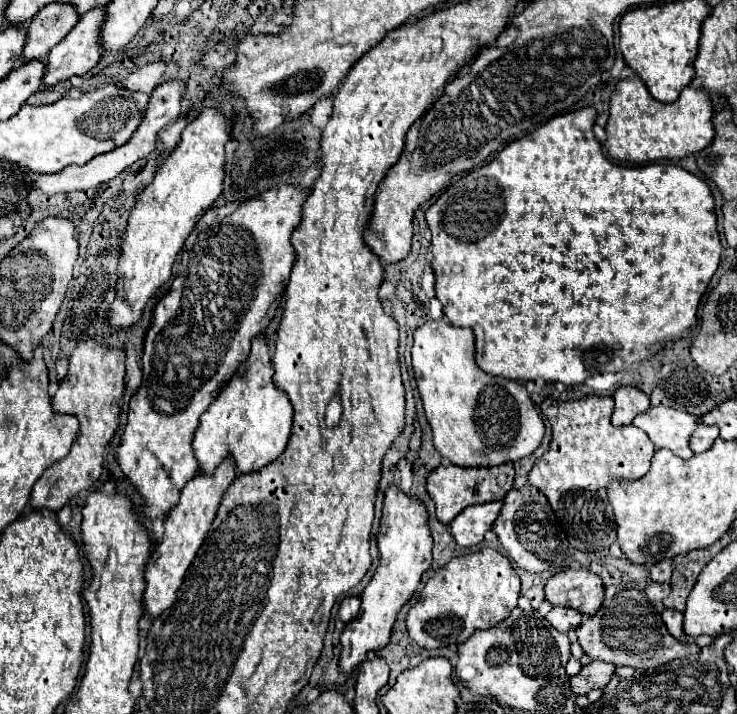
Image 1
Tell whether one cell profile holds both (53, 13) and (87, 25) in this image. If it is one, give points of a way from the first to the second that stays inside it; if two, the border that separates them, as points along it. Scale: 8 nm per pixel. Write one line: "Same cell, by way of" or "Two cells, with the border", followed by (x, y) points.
Two cells, with the border (45, 62), (49, 56), (49, 51), (59, 41), (66, 38), (80, 18)

